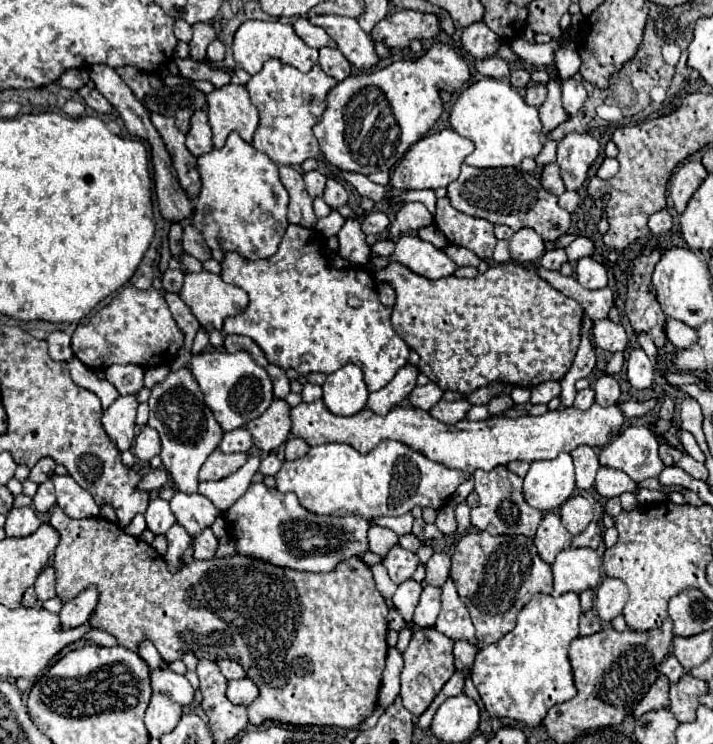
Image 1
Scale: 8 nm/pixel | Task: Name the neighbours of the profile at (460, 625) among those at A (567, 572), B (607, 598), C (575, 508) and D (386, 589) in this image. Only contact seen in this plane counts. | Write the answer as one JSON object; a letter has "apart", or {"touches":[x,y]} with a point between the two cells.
{"A":"apart","B":"apart","C":"apart","D":"apart"}

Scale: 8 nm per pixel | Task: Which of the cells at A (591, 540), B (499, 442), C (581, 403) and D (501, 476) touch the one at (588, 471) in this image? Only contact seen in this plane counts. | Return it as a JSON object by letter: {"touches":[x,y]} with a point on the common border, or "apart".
{"A":"apart","B":{"touches":[584,445]},"C":"apart","D":"apart"}

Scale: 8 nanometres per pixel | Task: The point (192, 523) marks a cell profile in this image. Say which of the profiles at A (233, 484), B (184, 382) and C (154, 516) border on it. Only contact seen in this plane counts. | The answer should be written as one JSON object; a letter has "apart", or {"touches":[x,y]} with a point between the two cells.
{"A":{"touches":[209,500]},"B":{"touches":[185,492]},"C":{"touches":[171,512]}}

